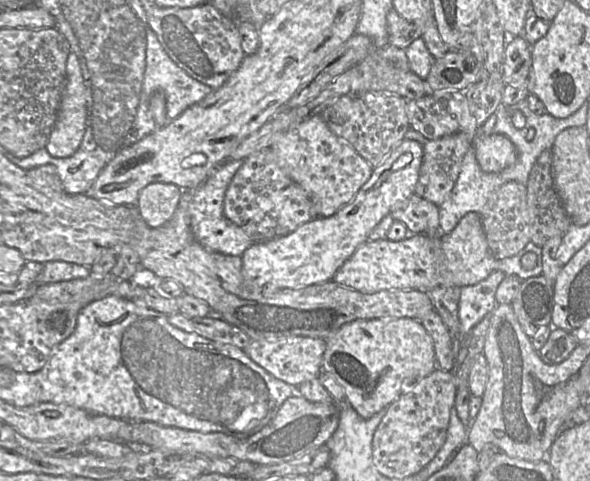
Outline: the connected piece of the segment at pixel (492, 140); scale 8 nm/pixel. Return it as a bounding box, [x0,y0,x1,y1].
[472,135,517,173]

